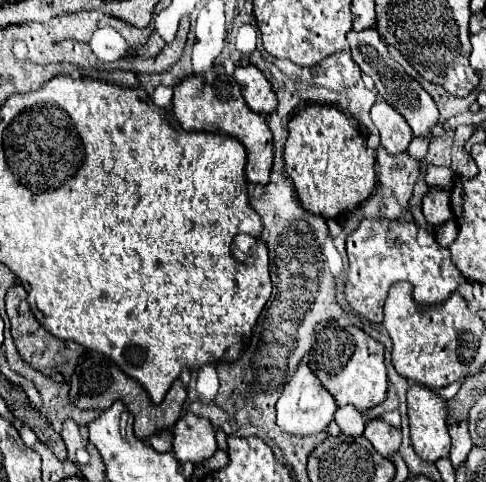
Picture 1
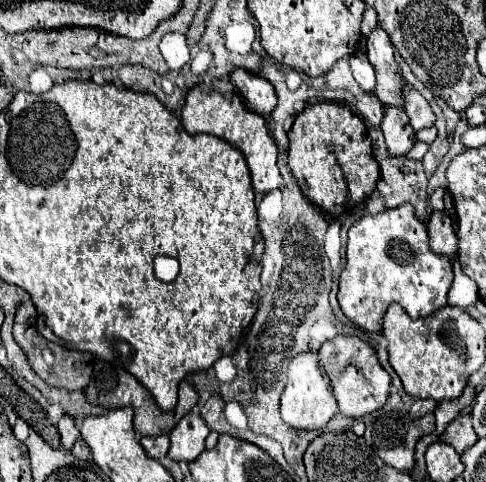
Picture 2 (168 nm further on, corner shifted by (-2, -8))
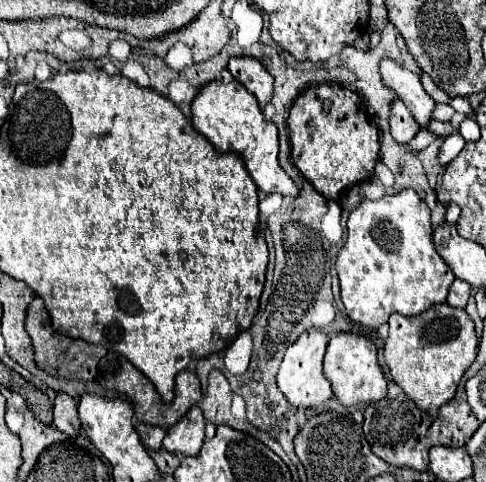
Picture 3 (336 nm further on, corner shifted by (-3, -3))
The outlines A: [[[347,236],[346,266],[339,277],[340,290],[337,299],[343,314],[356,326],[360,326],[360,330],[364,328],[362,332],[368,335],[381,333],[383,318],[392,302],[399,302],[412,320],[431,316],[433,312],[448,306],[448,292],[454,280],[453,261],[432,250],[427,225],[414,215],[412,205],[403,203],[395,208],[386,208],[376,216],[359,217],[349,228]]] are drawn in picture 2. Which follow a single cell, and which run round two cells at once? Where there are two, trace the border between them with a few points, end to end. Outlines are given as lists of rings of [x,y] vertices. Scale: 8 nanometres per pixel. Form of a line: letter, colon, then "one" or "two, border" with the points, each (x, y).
A: one

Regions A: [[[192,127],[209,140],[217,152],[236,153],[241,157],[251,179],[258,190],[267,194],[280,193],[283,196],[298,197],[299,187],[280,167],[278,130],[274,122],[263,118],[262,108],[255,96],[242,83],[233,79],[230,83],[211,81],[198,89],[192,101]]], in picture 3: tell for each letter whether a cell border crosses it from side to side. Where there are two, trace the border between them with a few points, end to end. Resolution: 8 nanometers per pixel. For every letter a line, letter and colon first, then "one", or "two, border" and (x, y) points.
A: one

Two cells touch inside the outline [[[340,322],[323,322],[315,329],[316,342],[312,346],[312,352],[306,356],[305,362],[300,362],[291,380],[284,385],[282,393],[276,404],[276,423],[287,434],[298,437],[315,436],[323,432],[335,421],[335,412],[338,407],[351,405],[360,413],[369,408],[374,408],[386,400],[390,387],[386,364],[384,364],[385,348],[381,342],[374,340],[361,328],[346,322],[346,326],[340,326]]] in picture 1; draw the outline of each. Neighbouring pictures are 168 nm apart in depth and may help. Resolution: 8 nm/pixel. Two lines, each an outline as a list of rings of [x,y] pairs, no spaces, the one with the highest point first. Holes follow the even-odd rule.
[[[323,322],[315,329],[316,342],[312,346],[312,352],[306,356],[306,363],[314,371],[314,375],[325,386],[326,390],[334,396],[338,407],[351,405],[357,408],[360,413],[369,408],[374,408],[386,400],[387,391],[390,387],[386,364],[384,364],[385,348],[381,342],[374,340],[361,328],[346,322],[346,326],[340,326],[340,322]]]
[[[301,361],[279,396],[276,404],[276,423],[287,434],[298,437],[315,436],[335,421],[337,408],[334,396],[326,390],[325,386],[322,386],[309,364]]]

